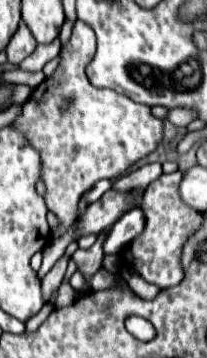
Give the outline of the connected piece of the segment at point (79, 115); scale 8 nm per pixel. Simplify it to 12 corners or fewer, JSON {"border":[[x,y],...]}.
{"border":[[76,21],[60,67],[16,119],[42,155],[44,199],[76,221],[84,191],[163,140],[163,121],[84,67]]}

